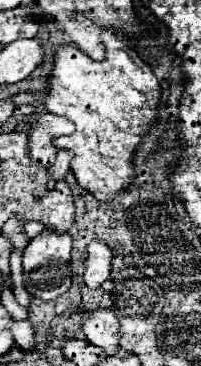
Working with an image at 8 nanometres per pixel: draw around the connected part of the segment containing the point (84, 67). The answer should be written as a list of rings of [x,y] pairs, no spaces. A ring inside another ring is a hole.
[[[103,31],[101,39],[107,47],[105,61],[93,61],[75,45],[57,51],[45,107],[77,125],[75,135],[57,137],[55,147],[75,151],[71,169],[77,183],[105,203],[133,183],[133,155],[151,125],[157,123],[161,87],[151,67],[123,39],[117,39],[111,31]]]

